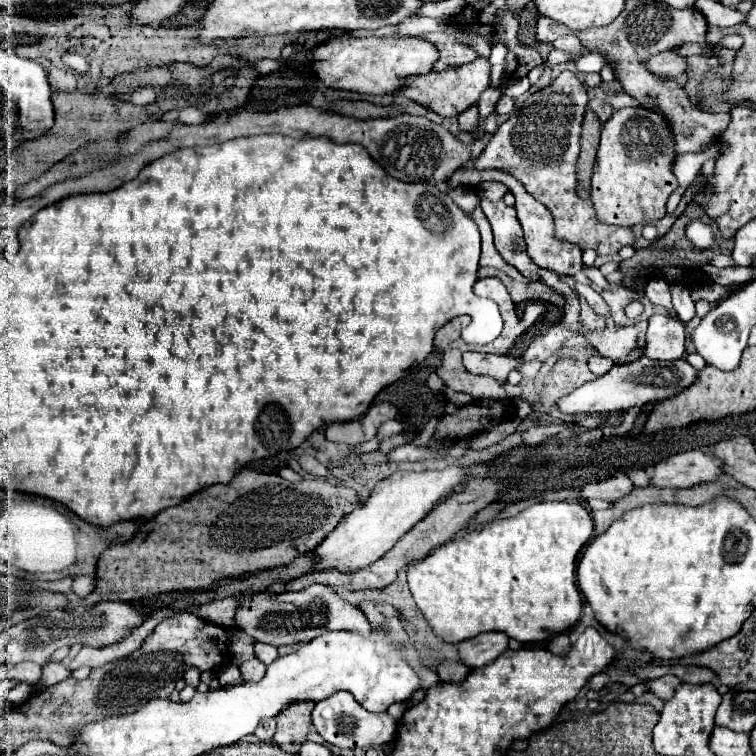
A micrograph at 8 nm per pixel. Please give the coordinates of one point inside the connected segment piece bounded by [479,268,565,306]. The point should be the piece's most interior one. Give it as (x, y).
(519, 291)

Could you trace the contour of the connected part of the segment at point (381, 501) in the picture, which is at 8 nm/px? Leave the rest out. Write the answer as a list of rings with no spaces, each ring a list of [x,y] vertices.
[[[449,466],[445,470],[427,472],[395,472],[393,476],[381,480],[371,492],[371,498],[361,508],[347,514],[339,522],[339,526],[313,550],[317,564],[311,568],[311,572],[333,568],[349,574],[373,564],[389,548],[393,548],[405,532],[409,532],[419,520],[423,520],[423,516],[427,516],[439,500],[453,492],[459,482],[465,482],[471,470],[473,466]]]

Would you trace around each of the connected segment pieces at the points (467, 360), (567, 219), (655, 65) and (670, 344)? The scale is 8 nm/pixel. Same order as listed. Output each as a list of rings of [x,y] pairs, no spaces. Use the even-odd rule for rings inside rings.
[[[465,352],[462,357],[467,372],[489,376],[499,384],[507,382],[507,376],[513,368],[519,368],[521,358],[513,356],[495,356],[495,354],[479,354],[479,352]]]
[[[573,72],[559,74],[551,86],[531,94],[525,104],[497,128],[481,156],[473,160],[473,166],[477,170],[495,168],[515,176],[515,180],[519,180],[525,190],[553,214],[555,234],[561,240],[573,242],[581,250],[595,248],[599,256],[617,254],[623,246],[633,244],[635,238],[631,228],[599,222],[591,200],[581,200],[575,192],[575,166],[579,158],[579,134],[585,108],[587,90],[583,82]]]
[[[661,52],[659,56],[653,56],[647,62],[647,70],[655,72],[657,76],[679,76],[689,72],[689,64],[687,64],[687,58],[675,52]]]
[[[667,314],[651,316],[643,356],[657,362],[675,362],[683,354],[685,354],[685,332],[681,332],[681,320],[673,320]]]

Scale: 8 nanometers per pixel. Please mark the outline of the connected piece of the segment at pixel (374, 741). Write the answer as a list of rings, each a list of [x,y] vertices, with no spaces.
[[[335,692],[335,696],[329,696],[327,700],[315,704],[313,710],[313,726],[321,734],[321,738],[327,744],[339,746],[339,748],[367,748],[367,746],[381,746],[393,740],[395,736],[395,720],[389,714],[371,714],[367,712],[349,692]]]

